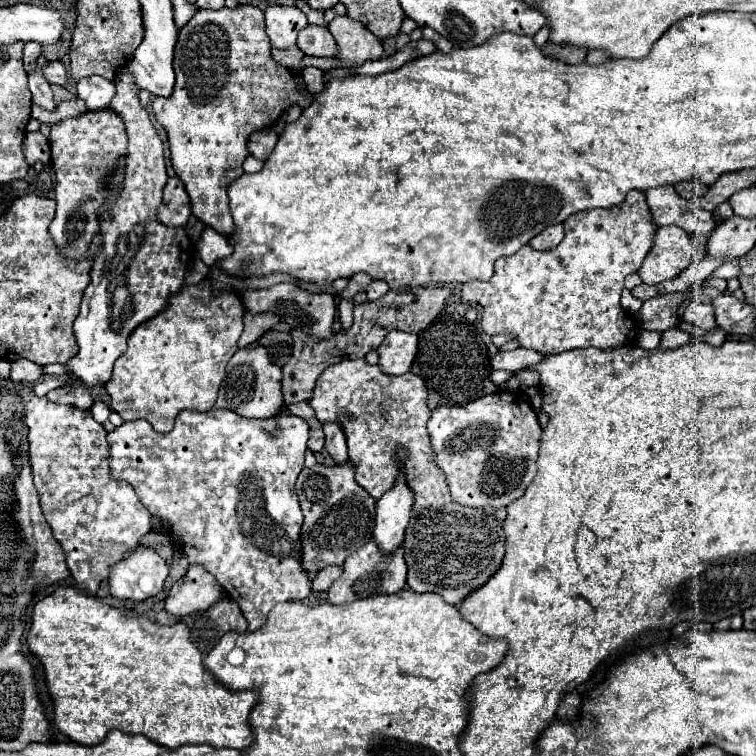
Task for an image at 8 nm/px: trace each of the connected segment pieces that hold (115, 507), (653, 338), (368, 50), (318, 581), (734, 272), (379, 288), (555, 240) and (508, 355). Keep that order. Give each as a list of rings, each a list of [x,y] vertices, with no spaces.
[[[37,398],[37,410],[25,410],[25,422],[29,428],[29,458],[33,464],[33,478],[43,516],[65,552],[67,566],[77,586],[85,592],[97,592],[101,580],[109,576],[109,568],[121,560],[127,550],[135,548],[151,530],[151,514],[127,482],[111,478],[107,432],[91,418],[91,414],[75,406],[55,404],[49,398]]]
[[[639,330],[637,334],[637,346],[639,348],[645,348],[645,350],[653,350],[659,346],[659,340],[661,340],[661,334],[659,332],[649,332],[649,330]]]
[[[337,16],[329,22],[329,32],[337,42],[337,60],[343,66],[361,66],[367,60],[379,60],[383,54],[381,42],[359,22],[347,16]]]
[[[327,566],[327,568],[319,570],[317,576],[311,582],[313,590],[315,592],[325,592],[333,584],[333,580],[337,580],[341,576],[341,572],[343,572],[343,566]]]
[[[735,260],[723,262],[723,264],[713,272],[713,276],[723,278],[723,280],[727,280],[727,278],[737,278],[739,274],[741,274],[741,272],[739,272],[739,268],[737,268],[737,262],[735,262]]]
[[[371,280],[371,284],[367,286],[365,292],[367,292],[367,298],[369,298],[369,300],[377,300],[377,298],[385,296],[387,290],[389,290],[389,286],[387,286],[385,282],[381,282],[381,280]]]
[[[549,226],[545,228],[541,234],[537,234],[529,244],[537,250],[547,250],[547,248],[555,248],[559,242],[563,240],[563,226]]]
[[[517,348],[511,352],[497,352],[491,360],[493,370],[509,370],[509,372],[517,372],[523,366],[531,366],[541,362],[541,354],[535,350],[525,350],[525,348]]]

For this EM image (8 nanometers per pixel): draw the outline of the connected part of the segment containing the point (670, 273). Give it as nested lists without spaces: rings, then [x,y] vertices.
[[[663,226],[655,232],[653,246],[645,256],[639,276],[645,284],[659,284],[679,276],[697,256],[697,240],[677,226]]]

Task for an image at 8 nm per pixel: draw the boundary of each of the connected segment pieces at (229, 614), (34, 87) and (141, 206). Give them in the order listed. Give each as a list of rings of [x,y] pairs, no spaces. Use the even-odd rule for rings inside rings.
[[[223,598],[209,610],[179,618],[191,630],[191,638],[197,642],[201,652],[209,652],[227,632],[245,632],[247,622],[235,600]]]
[[[41,58],[39,60],[39,66],[35,68],[35,72],[29,74],[29,90],[31,90],[31,96],[33,96],[33,102],[35,104],[39,104],[41,108],[53,112],[57,108],[57,104],[53,102],[53,94],[51,94],[51,88],[47,86],[45,78],[39,74],[39,70],[41,70],[43,64],[45,64],[45,60]]]
[[[125,68],[119,72],[115,82],[117,92],[111,100],[111,110],[123,118],[129,136],[125,186],[117,204],[101,216],[103,250],[93,260],[91,284],[83,294],[81,310],[73,324],[79,352],[65,362],[67,374],[77,376],[87,386],[105,384],[111,378],[113,362],[127,350],[127,336],[133,328],[159,314],[167,306],[169,296],[181,290],[195,252],[183,228],[167,228],[157,222],[157,206],[161,204],[161,192],[167,182],[163,142],[147,110],[139,104],[139,88],[129,76]]]

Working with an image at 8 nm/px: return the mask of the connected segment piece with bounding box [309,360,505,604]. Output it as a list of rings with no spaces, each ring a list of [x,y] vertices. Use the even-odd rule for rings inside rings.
[[[343,360],[331,364],[319,376],[309,404],[321,424],[337,422],[343,426],[355,482],[375,500],[393,488],[399,472],[405,474],[409,488],[413,488],[413,514],[403,542],[409,568],[407,586],[411,590],[437,592],[445,602],[459,604],[497,572],[505,556],[503,522],[487,516],[485,510],[453,502],[445,472],[433,462],[433,446],[427,432],[431,410],[427,408],[427,386],[421,376],[413,372],[389,376],[365,360]],[[397,446],[407,448],[407,456],[401,462],[397,462]]]

